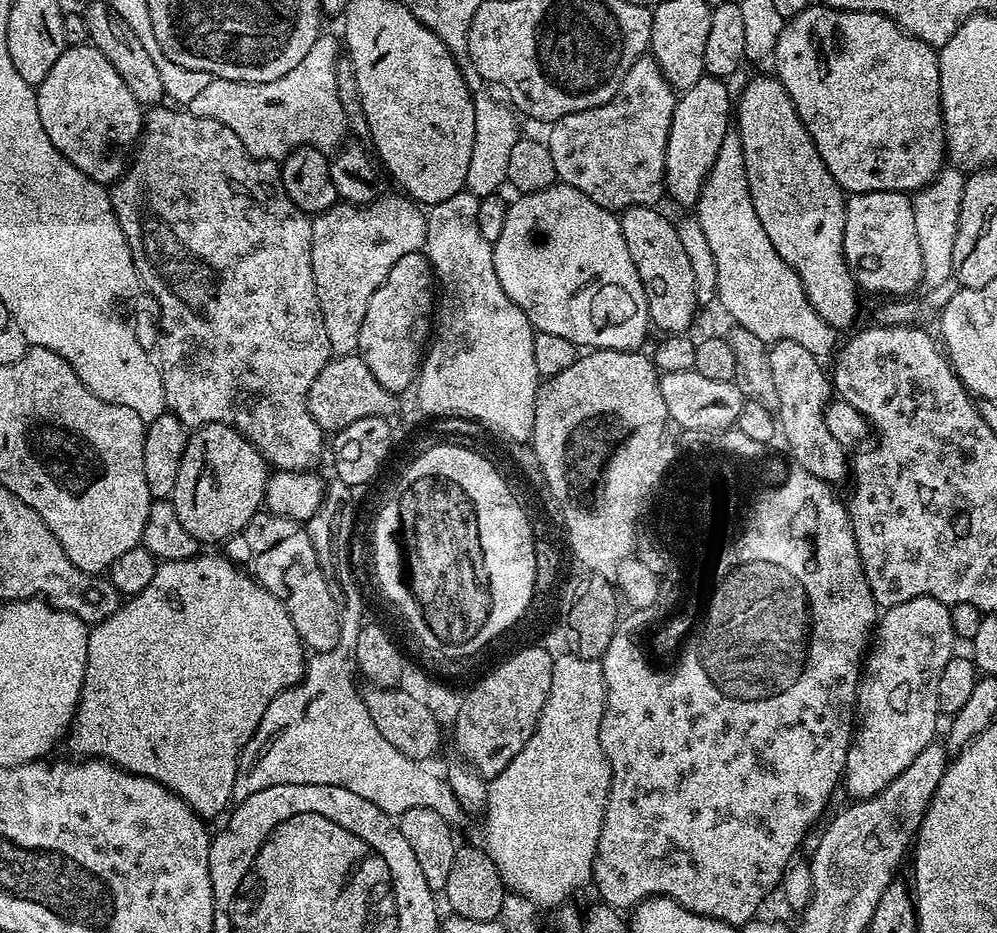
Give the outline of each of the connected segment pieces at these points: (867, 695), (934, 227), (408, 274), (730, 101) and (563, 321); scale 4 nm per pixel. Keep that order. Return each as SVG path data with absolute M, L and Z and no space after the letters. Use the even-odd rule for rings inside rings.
M929 596L910 598L910 602L889 608L879 617L862 664L860 691L856 694L858 723L852 733L842 777L843 791L848 791L853 801L869 800L886 790L886 786L890 786L890 782L898 778L914 758L918 758L924 747L937 739L936 716L941 715L938 678L942 678L942 670L946 670L946 662L950 662L954 654L955 648L952 647L957 644L951 607Z
M948 166L941 169L931 183L913 195L914 224L922 253L922 282L927 289L946 282L952 276L954 238L957 237L957 227L960 224L965 179L965 173L961 169Z
M423 251L411 252L394 266L386 274L386 282L374 290L370 298L370 306L366 306L366 318L362 318L362 330L358 334L358 355L361 360L370 366L370 374L378 378L378 382L387 392L401 394L413 387L418 379L420 365L423 361L425 351L430 343L430 333L434 328L434 293L438 285L432 271L432 264Z
M705 74L701 80L694 82L694 86L690 86L690 90L679 93L666 146L664 186L669 197L672 195L680 204L695 205L714 166L714 158L718 158L722 142L730 135L733 116L734 96L723 79Z
M552 184L546 190L537 192L526 192L515 197L508 205L506 222L502 226L502 234L498 242L492 245L494 254L494 271L498 274L498 282L502 282L502 290L510 294L510 302L514 302L526 314L526 318L536 332L546 334L558 334L562 338L570 338L578 346L587 346L589 349L609 348L610 350L622 350L630 352L641 347L640 343L650 333L650 321L648 319L648 303L646 302L646 290L642 290L642 278L638 278L638 266L634 266L634 258L630 258L630 250L626 247L626 238L622 238L622 226L620 217L613 209L598 206L582 190L574 190L574 186Z

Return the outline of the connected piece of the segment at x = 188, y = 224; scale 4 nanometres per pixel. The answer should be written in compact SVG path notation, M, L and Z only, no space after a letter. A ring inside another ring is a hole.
M152 106L147 109L140 139L131 153L130 163L125 167L123 176L111 185L110 195L112 197L112 205L114 206L114 214L122 226L126 242L130 246L130 254L134 258L134 266L140 276L140 283L148 289L148 293L156 299L156 305L160 308L158 328L160 324L161 336L160 341L158 340L158 347L162 354L162 362L158 367L160 377L162 378L162 386L166 390L167 411L175 415L188 430L201 428L204 424L225 424L226 426L230 426L236 432L242 433L262 453L264 459L268 461L273 469L281 472L305 471L305 469L312 466L312 463L319 458L320 451L323 448L325 451L326 448L326 433L320 429L318 422L314 422L314 418L308 409L308 391L310 390L310 386L314 386L314 378L318 378L320 371L324 369L328 361L333 359L334 356L330 342L326 338L326 322L320 309L318 294L316 293L316 283L314 282L314 270L312 269L312 259L310 258L310 250L312 249L312 222L309 213L303 212L298 206L294 206L290 194L286 194L284 183L280 177L280 164L277 161L258 160L255 156L251 156L242 146L242 142L238 142L237 136L234 135L234 130L229 130L227 126L222 126L222 122L214 122L214 118L198 118L194 114L190 114L187 110L177 110L172 106L167 106L168 108L164 107Z

